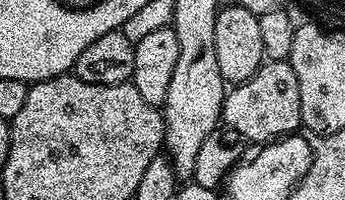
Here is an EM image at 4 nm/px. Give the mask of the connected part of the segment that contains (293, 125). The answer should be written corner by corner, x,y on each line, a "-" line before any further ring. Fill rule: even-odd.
269,59
254,77
235,84
224,96
222,123
233,136
265,145
301,130
302,93
298,93
298,73
287,59

